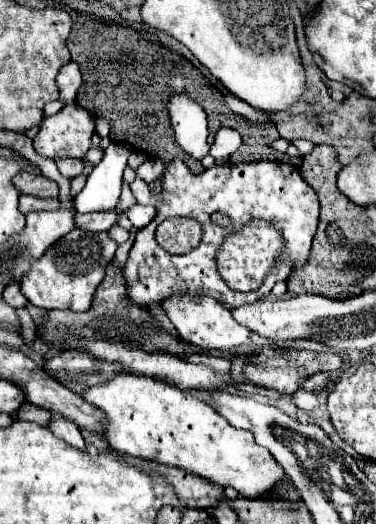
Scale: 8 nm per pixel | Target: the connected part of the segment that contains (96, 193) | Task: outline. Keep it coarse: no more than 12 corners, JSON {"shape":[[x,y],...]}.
{"shape":[[110,142],[74,196],[76,212],[116,208],[130,148]]}

